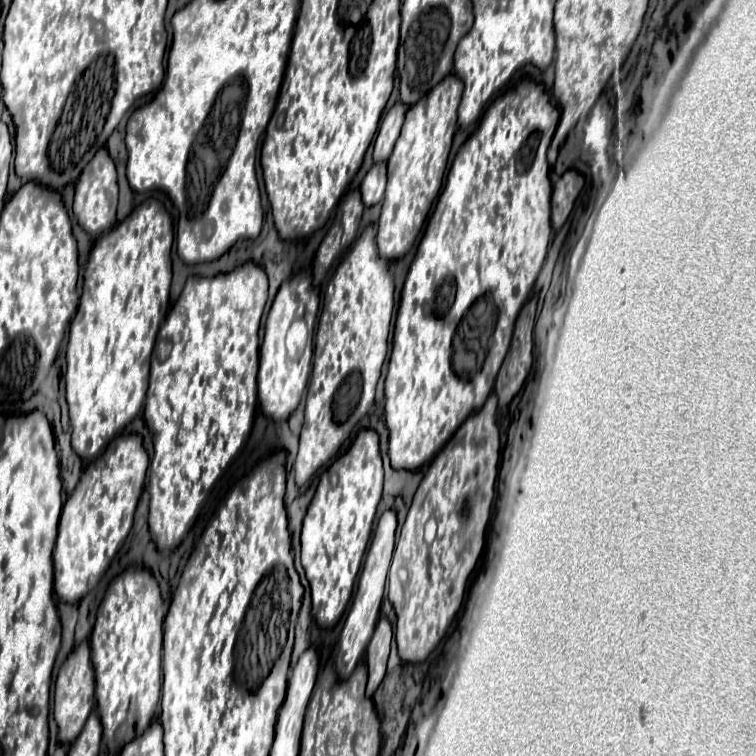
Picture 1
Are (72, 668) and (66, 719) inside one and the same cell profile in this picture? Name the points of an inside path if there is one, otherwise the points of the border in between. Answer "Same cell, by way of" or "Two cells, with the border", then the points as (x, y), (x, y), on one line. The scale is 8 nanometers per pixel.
Same cell, by way of (63, 682), (61, 710)

